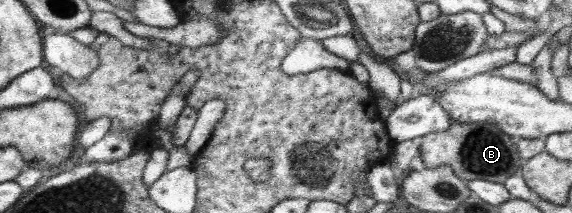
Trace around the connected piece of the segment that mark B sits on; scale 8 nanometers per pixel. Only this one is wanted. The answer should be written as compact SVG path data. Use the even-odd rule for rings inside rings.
M452 118L446 130L430 132L421 137L419 155L426 168L448 165L453 168L456 176L466 181L482 179L504 184L504 180L520 172L522 166L515 139L502 132L495 124L461 123Z

